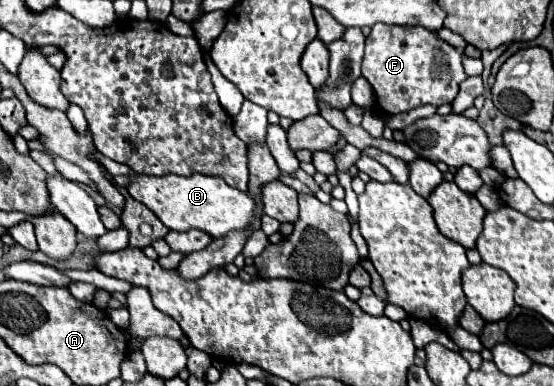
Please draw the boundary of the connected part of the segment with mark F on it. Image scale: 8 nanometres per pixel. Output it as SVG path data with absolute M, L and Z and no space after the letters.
M388 24L372 26L372 32L366 38L362 76L370 82L376 94L376 112L392 116L424 104L450 104L458 94L460 82L466 80L462 52L454 46L424 28L400 28Z

